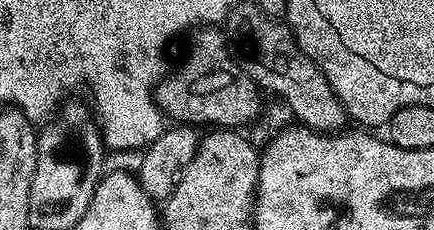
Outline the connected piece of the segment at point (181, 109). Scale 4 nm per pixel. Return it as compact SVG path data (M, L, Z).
M206 25L195 30L189 39L190 48L182 64L175 71L173 68L154 88L154 100L158 108L167 120L178 125L210 123L206 125L214 129L242 129L245 123L257 117L262 107L263 96L258 84L247 77L242 64L232 54L225 30Z

